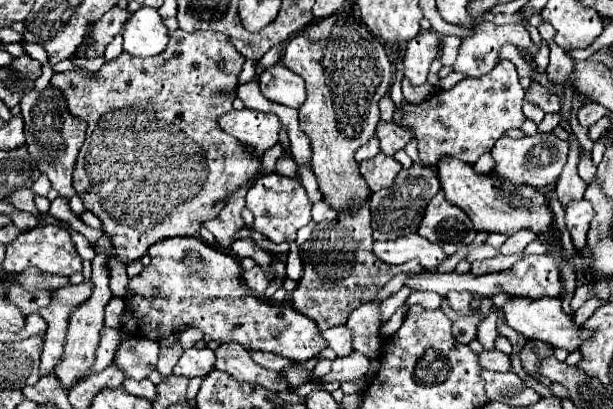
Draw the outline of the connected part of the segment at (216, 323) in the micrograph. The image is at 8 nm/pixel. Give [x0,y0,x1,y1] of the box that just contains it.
[122,236,328,362]

